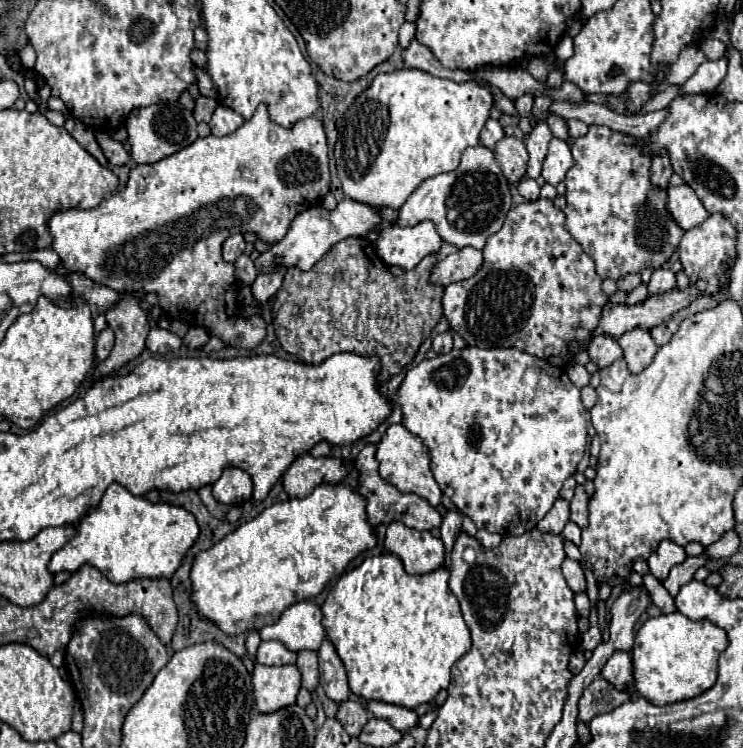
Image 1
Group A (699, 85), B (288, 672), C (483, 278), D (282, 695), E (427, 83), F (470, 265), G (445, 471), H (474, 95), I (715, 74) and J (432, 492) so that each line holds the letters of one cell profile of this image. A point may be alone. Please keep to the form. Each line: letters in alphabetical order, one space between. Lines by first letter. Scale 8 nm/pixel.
A I
B D
C
E H
F
G
J

